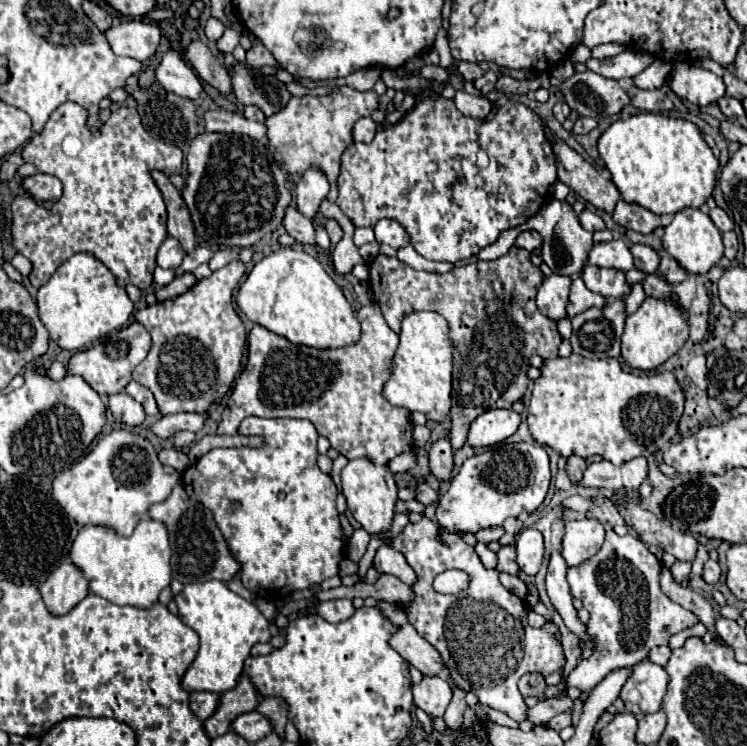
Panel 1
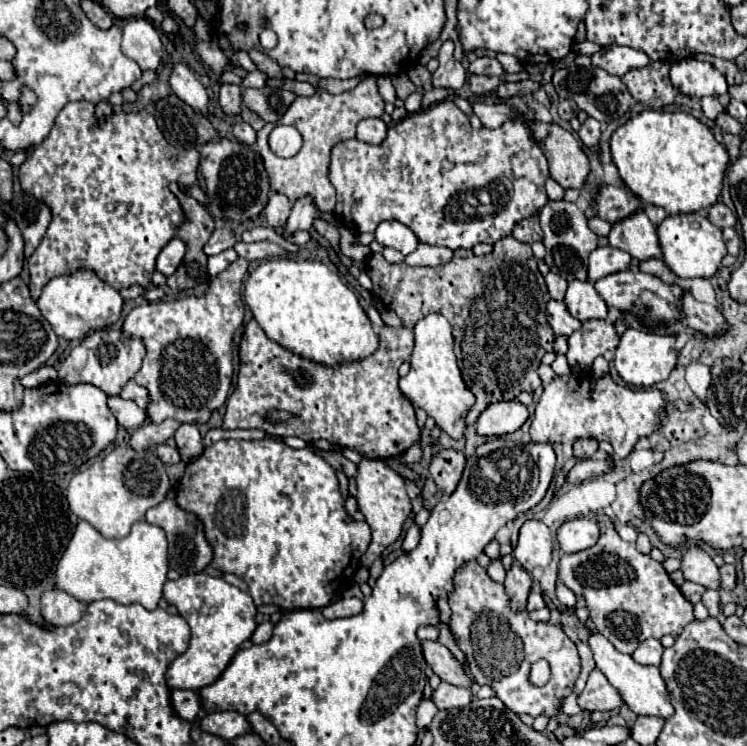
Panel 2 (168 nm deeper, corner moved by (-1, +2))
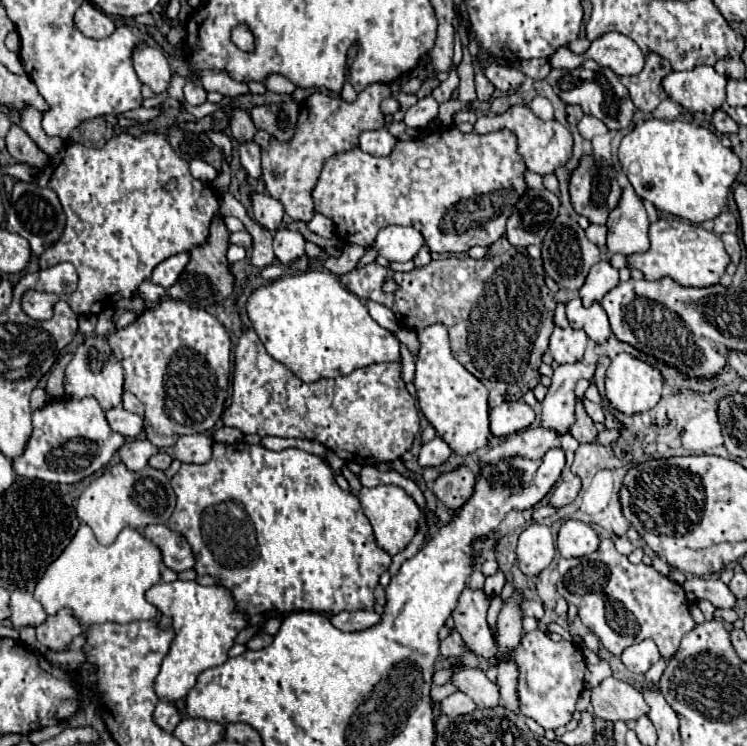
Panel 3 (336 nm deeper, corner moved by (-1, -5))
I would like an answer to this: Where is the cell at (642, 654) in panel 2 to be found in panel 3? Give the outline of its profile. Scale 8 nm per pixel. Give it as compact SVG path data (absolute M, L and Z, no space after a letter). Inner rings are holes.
M645 639L643 643L637 643L637 647L627 647L621 655L621 661L627 665L627 669L631 669L631 673L635 675L643 675L649 671L649 667L653 663L659 661L659 653L657 653L657 647L653 641Z

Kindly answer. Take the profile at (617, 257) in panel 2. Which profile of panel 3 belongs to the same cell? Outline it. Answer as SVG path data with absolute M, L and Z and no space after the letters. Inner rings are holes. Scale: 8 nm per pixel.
M601 259L595 263L585 279L585 285L579 289L583 305L589 307L593 301L601 301L607 291L611 291L619 283L619 271L609 263L609 259Z

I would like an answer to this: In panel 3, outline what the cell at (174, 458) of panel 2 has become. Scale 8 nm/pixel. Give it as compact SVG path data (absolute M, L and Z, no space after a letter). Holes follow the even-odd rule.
M159 451L157 455L153 455L151 459L149 459L149 465L153 467L153 469L161 469L161 471L165 471L169 465L171 465L171 457L167 455L167 453L163 453L163 451Z

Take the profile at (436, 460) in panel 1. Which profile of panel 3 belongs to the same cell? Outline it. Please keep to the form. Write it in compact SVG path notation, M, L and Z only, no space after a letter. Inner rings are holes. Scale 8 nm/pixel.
M459 465L457 469L439 475L431 491L447 509L457 511L471 497L473 485L475 485L473 471L465 465Z

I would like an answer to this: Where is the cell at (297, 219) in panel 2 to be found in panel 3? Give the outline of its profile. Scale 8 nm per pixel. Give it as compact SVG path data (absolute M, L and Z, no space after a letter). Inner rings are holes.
M281 225L275 233L275 241L273 241L273 247L275 247L275 255L277 259L287 265L299 257L305 255L305 239L299 231L291 231L287 229L285 225Z

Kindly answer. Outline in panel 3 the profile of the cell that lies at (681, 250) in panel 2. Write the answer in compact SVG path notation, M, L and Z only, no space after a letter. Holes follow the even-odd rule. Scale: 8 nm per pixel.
M663 217L651 223L649 239L651 239L651 249L647 253L627 257L629 267L643 271L645 279L649 281L671 277L673 281L685 287L709 287L709 285L719 283L719 277L725 273L725 267L731 261L723 249L719 235L699 225L693 225L685 219L665 219Z

